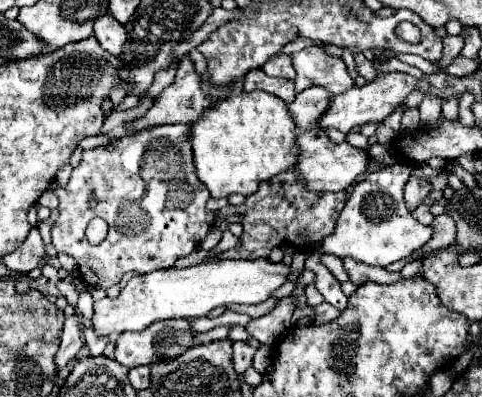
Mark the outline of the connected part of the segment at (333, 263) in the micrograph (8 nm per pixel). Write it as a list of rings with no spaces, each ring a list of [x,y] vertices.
[[[323,254],[320,257],[320,261],[331,271],[334,277],[341,284],[349,280],[349,276],[344,269],[344,265],[341,258],[330,254]]]

